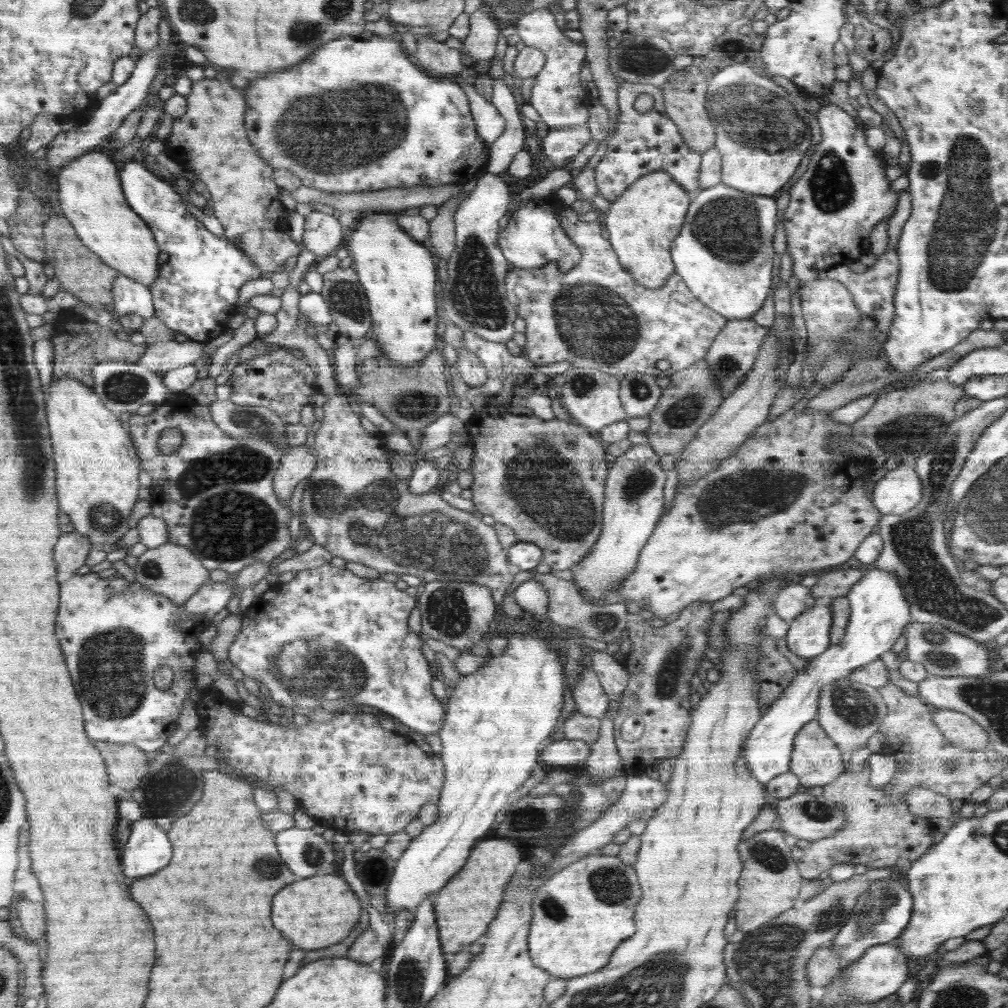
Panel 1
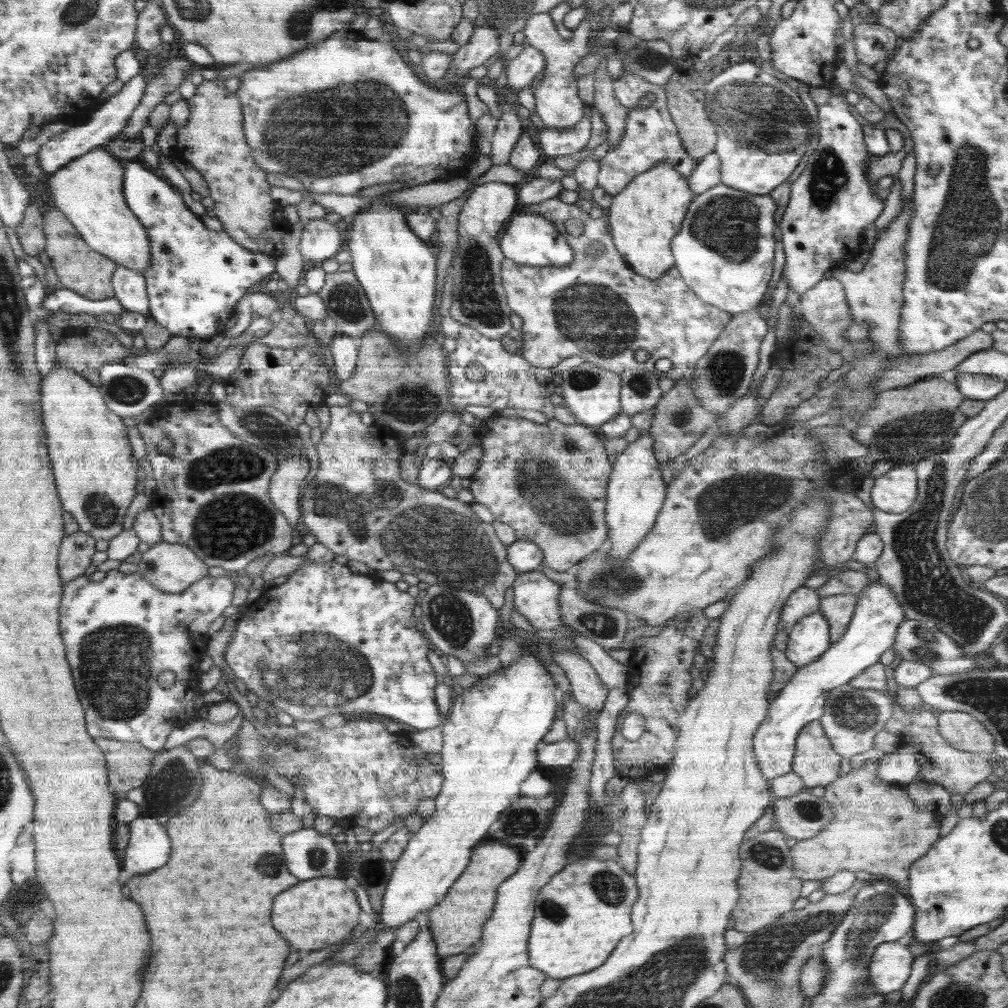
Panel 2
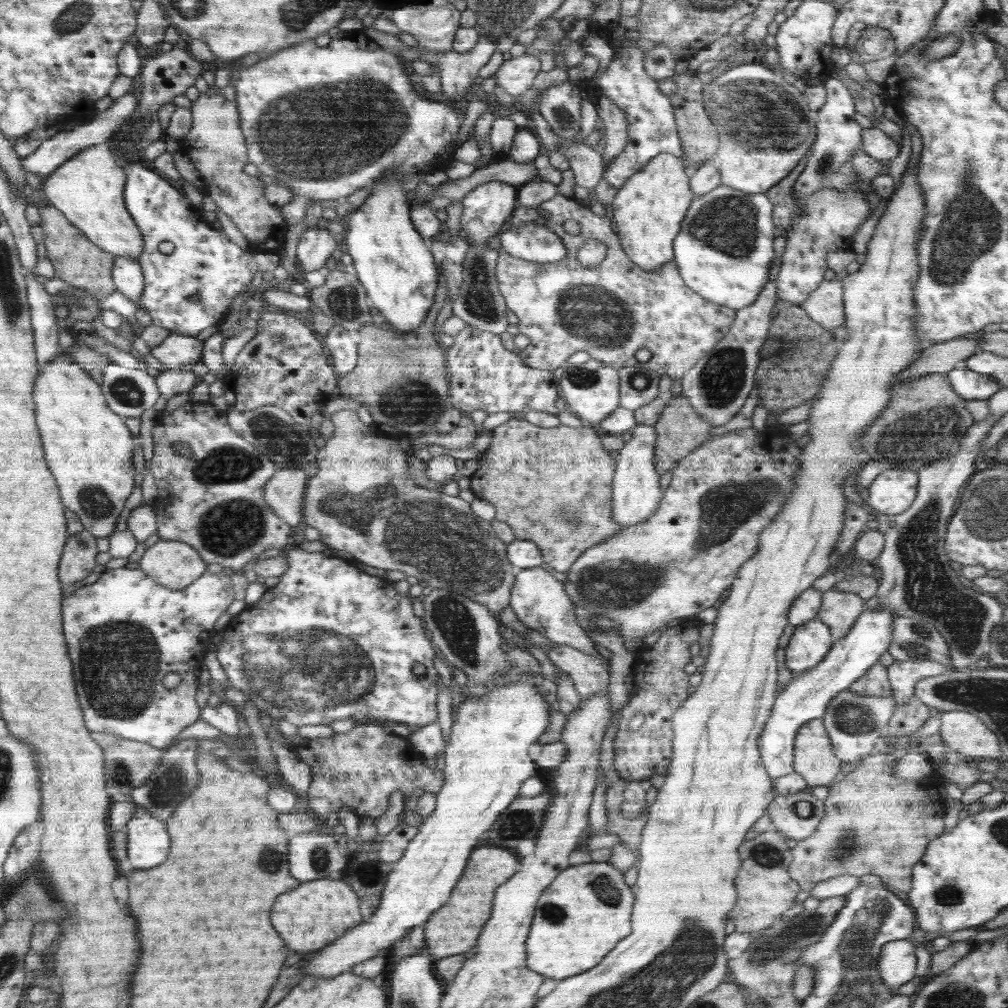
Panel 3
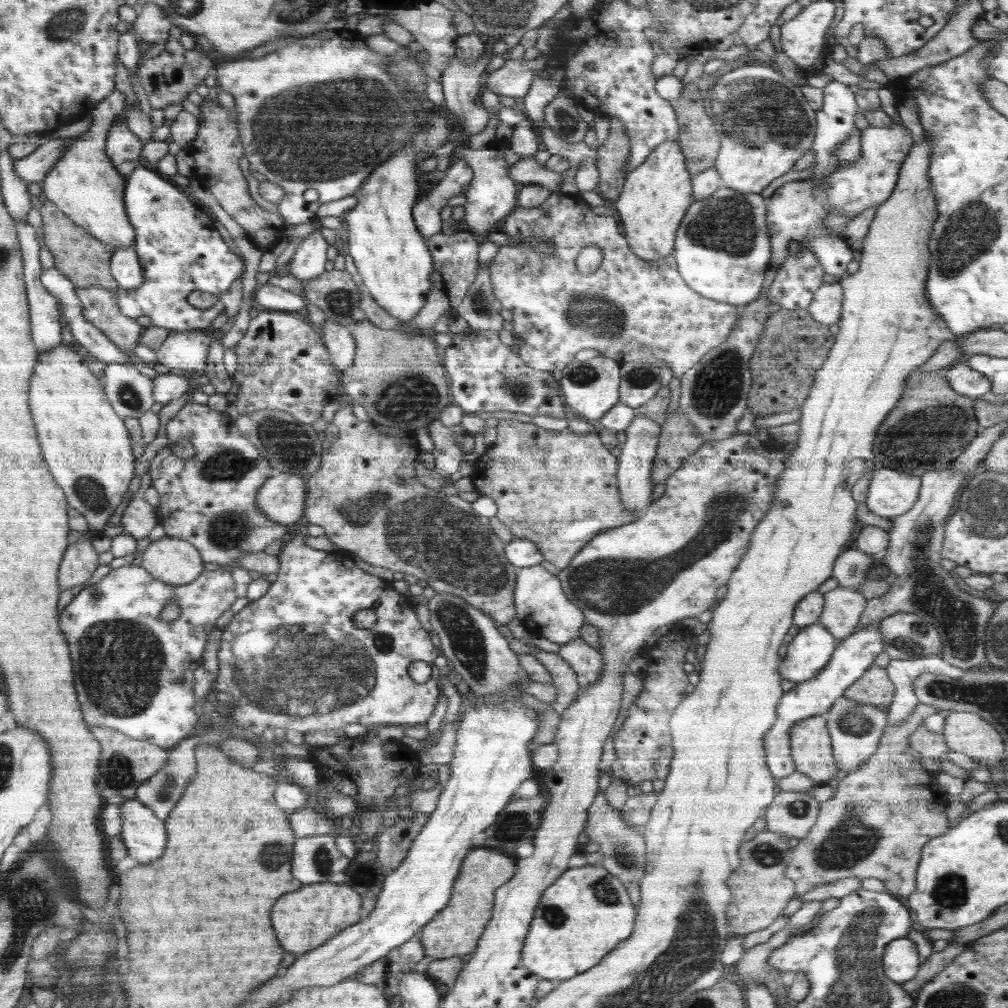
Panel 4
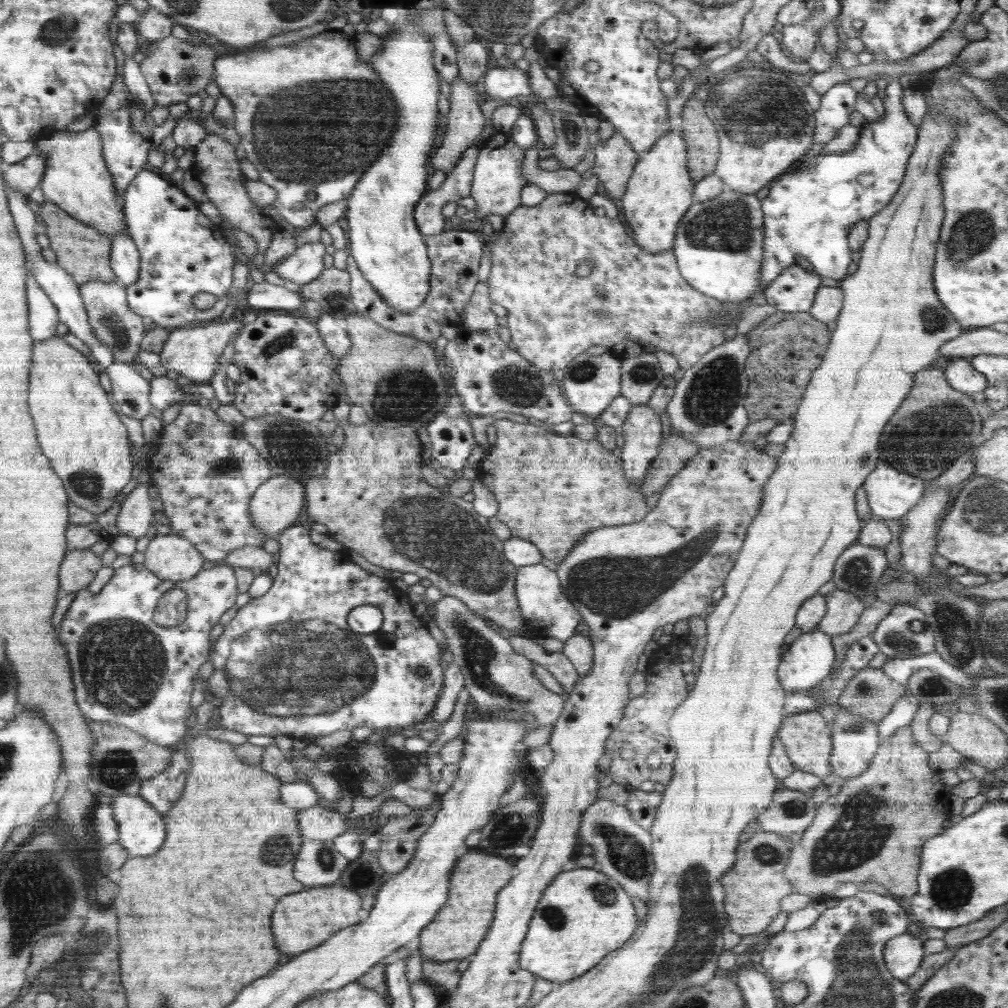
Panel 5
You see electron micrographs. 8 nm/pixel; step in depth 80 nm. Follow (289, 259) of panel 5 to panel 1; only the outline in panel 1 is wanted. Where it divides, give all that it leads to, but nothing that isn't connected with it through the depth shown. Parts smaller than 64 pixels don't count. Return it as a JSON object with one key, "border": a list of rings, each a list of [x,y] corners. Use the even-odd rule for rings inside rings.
{"border":[[[312,211],[305,215],[305,227],[300,244],[314,254],[329,255],[338,250],[342,239],[343,226],[334,215]]]}

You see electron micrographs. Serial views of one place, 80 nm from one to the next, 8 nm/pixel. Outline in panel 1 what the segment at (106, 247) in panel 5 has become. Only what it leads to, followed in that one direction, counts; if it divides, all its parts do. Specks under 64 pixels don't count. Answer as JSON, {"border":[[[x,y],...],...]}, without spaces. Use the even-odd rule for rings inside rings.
{"border":[[[53,214],[44,224],[45,254],[60,281],[60,290],[71,292],[80,301],[91,306],[102,306],[113,302],[113,285],[117,270],[108,266],[78,238],[77,231],[64,215]]]}

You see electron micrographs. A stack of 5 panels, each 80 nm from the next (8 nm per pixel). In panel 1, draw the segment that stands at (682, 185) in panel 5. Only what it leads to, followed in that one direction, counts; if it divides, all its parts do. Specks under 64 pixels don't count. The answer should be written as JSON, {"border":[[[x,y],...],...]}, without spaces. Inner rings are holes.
{"border":[[[657,170],[630,185],[626,194],[611,202],[604,214],[605,223],[602,225],[607,239],[616,251],[621,265],[642,286],[652,290],[660,289],[672,276],[672,241],[680,234],[691,199],[690,192],[681,183],[677,183],[668,171]]]}

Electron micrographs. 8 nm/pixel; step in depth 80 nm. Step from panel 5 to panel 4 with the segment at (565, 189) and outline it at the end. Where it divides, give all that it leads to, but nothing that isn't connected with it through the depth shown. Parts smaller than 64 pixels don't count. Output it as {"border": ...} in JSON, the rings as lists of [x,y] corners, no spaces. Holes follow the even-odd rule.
{"border":[[[536,153],[532,156],[522,157],[516,164],[509,167],[508,174],[512,180],[523,182],[525,185],[539,184],[548,190],[560,190],[562,175],[557,171],[548,170],[536,161]]]}

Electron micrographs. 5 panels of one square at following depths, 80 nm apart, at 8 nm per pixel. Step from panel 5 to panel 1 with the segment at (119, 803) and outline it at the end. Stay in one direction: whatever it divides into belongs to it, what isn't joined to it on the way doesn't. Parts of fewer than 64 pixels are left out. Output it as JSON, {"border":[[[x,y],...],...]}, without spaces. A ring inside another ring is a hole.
{"border":[[[154,819],[134,821],[122,853],[125,877],[134,880],[158,872],[170,862],[170,854],[172,844]]]}

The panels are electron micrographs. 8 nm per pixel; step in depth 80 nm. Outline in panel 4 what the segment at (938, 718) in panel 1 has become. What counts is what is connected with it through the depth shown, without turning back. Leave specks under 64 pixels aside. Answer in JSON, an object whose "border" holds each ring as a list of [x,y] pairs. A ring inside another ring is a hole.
{"border":[[[949,712],[941,734],[950,750],[962,752],[983,766],[999,766],[1007,758],[1001,734],[977,714]]]}

